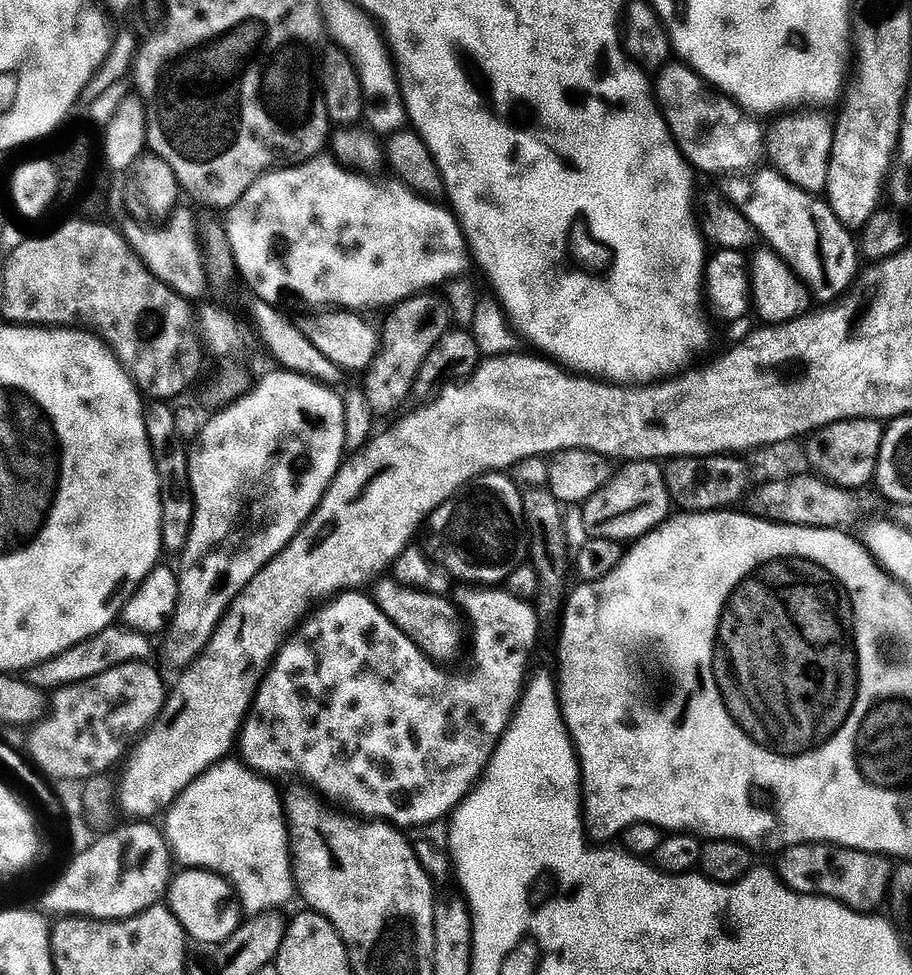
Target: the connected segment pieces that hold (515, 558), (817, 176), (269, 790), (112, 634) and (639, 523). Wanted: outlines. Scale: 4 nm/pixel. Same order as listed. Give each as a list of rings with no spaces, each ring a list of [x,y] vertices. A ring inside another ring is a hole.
[[[489,474],[481,476],[479,480],[475,481],[467,490],[461,491],[459,494],[447,500],[441,508],[433,512],[426,524],[426,532],[428,528],[428,537],[425,538],[422,544],[423,551],[430,557],[431,563],[437,569],[445,568],[450,575],[456,580],[461,580],[462,583],[468,584],[464,586],[500,586],[505,583],[508,576],[514,574],[516,570],[526,564],[526,557],[529,555],[529,534],[526,531],[525,520],[523,514],[523,495],[521,489],[516,482],[508,474]]]
[[[800,114],[797,120],[788,120],[792,118],[780,118],[775,121],[776,124],[766,136],[766,156],[771,167],[777,172],[781,172],[790,182],[794,182],[794,186],[798,186],[802,190],[813,194],[820,194],[828,187],[828,171],[830,170],[830,158],[832,157],[832,137],[834,135],[834,124],[830,119],[823,120],[820,116],[804,116],[808,114]]]
[[[225,758],[220,761],[219,764],[212,765],[211,768],[207,768],[203,774],[199,776],[199,778],[192,784],[187,790],[186,796],[187,799],[196,800],[199,796],[220,796],[220,808],[216,804],[212,804],[208,808],[208,812],[199,812],[196,808],[188,808],[184,809],[185,801],[183,799],[176,800],[172,803],[171,808],[167,809],[166,816],[168,816],[168,828],[166,827],[166,837],[171,844],[171,848],[174,851],[174,856],[177,861],[180,860],[181,865],[187,866],[188,868],[202,868],[209,872],[217,872],[218,875],[224,877],[225,880],[228,881],[229,884],[232,885],[233,888],[236,889],[243,907],[245,909],[249,908],[249,913],[259,914],[262,912],[267,912],[269,910],[279,909],[280,904],[284,904],[287,902],[291,896],[294,896],[294,873],[292,870],[292,854],[290,851],[290,825],[286,819],[286,813],[284,810],[284,801],[282,799],[281,793],[276,793],[276,788],[271,779],[269,777],[253,771],[248,767],[247,764],[241,762],[239,759],[232,760],[233,758]]]
[[[113,626],[94,634],[89,640],[70,646],[70,650],[27,669],[26,681],[30,686],[47,694],[53,690],[68,688],[71,684],[81,684],[83,680],[89,680],[98,674],[106,674],[106,670],[114,666],[151,661],[152,643],[153,641],[142,632],[134,632],[123,626]]]
[[[655,460],[628,462],[596,494],[584,503],[584,528],[591,539],[635,542],[669,519],[670,497],[661,465]]]

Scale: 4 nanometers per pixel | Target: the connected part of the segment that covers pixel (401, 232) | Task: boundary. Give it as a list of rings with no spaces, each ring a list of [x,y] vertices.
[[[318,159],[308,160],[304,164],[295,166],[284,166],[279,170],[268,172],[261,180],[256,180],[254,186],[250,186],[246,197],[248,200],[264,200],[264,232],[276,232],[276,228],[280,228],[280,232],[284,232],[284,240],[288,240],[288,244],[284,244],[284,248],[280,248],[280,252],[292,252],[292,256],[288,256],[288,260],[280,260],[280,264],[284,264],[284,268],[292,268],[292,288],[300,288],[299,299],[301,301],[304,301],[307,296],[368,296],[368,298],[364,298],[368,306],[377,304],[395,306],[401,300],[408,299],[409,296],[427,293],[433,289],[430,287],[434,284],[442,284],[451,276],[460,275],[464,267],[470,264],[470,249],[467,240],[464,239],[464,229],[461,228],[459,220],[447,207],[430,200],[423,200],[421,196],[405,189],[381,192],[377,187],[369,187],[360,180],[349,179],[349,176],[332,167],[331,163],[320,162]]]

